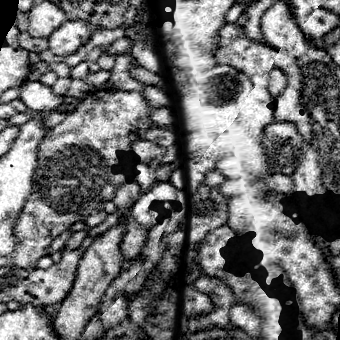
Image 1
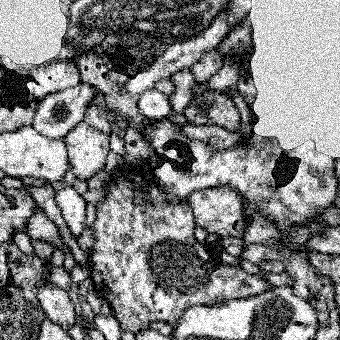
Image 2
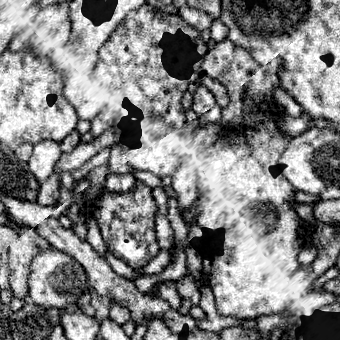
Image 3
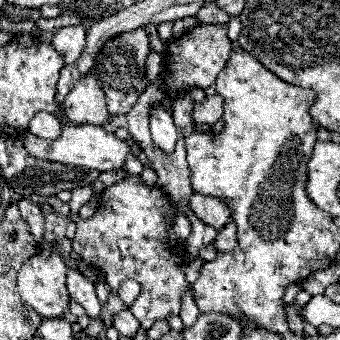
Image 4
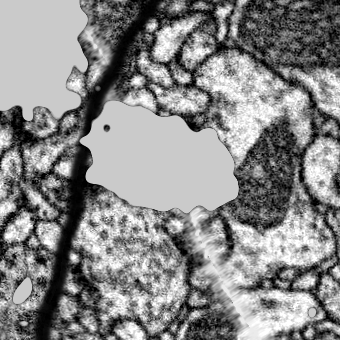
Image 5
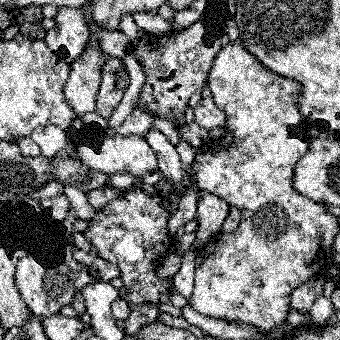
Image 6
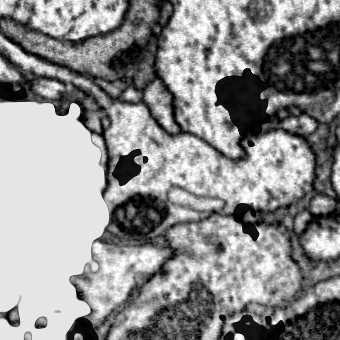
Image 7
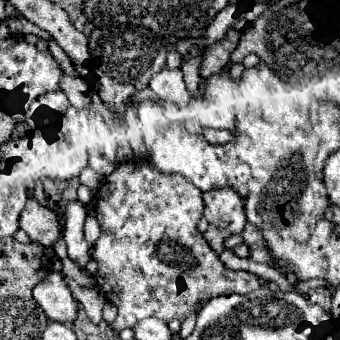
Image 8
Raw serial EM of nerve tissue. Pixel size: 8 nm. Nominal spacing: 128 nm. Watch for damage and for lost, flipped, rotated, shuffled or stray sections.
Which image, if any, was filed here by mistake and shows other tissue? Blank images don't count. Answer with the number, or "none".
7

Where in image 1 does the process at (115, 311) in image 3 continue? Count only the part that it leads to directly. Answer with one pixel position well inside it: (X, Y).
(4, 137)

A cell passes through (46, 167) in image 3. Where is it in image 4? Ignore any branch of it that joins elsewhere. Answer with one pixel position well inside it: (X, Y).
(45, 126)

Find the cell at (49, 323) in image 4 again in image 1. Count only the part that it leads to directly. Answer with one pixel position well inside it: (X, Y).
(45, 17)

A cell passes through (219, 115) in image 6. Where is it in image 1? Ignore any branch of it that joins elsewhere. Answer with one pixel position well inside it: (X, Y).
(206, 210)

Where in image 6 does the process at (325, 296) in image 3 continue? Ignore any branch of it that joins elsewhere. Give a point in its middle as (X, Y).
(322, 311)

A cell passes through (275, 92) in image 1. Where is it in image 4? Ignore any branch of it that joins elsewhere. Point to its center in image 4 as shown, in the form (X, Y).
(23, 76)

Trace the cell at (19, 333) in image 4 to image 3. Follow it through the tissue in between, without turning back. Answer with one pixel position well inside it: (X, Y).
(24, 244)

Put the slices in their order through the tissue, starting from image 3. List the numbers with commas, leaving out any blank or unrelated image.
3, 6, 4, 5, 8, 2, 1

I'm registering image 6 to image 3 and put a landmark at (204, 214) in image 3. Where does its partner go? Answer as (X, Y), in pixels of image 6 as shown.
(198, 211)

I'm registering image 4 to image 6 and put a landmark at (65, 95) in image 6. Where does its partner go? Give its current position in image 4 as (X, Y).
(67, 94)

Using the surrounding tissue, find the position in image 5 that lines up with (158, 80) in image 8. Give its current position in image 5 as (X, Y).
(143, 66)

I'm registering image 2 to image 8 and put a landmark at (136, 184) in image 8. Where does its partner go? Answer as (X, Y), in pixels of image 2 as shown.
(131, 184)

